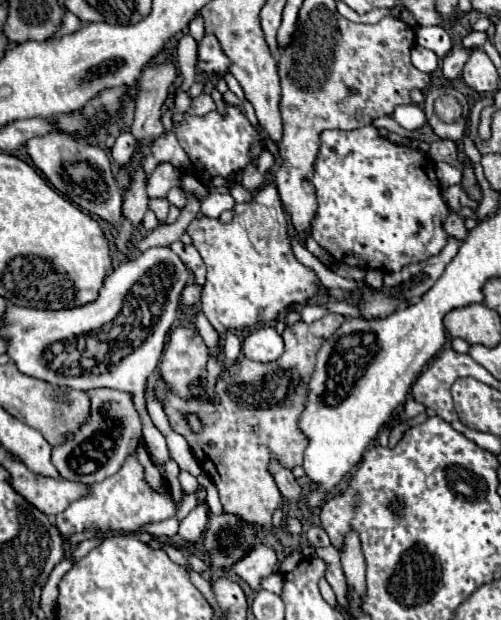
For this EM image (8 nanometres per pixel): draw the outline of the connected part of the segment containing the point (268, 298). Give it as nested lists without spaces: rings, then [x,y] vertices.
[[[264,184],[258,190],[258,198],[236,204],[230,224],[206,216],[202,218],[204,220],[190,222],[188,234],[208,268],[208,280],[202,288],[202,308],[218,332],[226,328],[250,328],[274,320],[290,304],[304,304],[318,292],[318,276],[314,270],[302,266],[292,252],[286,212],[276,184]]]

